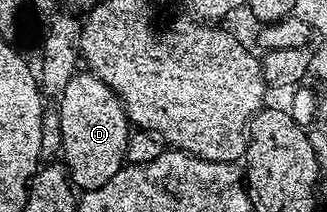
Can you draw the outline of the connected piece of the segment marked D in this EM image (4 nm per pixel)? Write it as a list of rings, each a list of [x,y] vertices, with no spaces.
[[[81,69],[71,77],[71,81],[67,81],[67,89],[63,89],[59,97],[59,110],[61,113],[61,155],[74,188],[87,192],[91,189],[99,189],[99,185],[107,185],[107,181],[111,181],[111,177],[115,177],[115,173],[119,173],[119,169],[126,166],[125,150],[131,130],[129,118],[119,97],[107,84],[99,81],[99,77],[92,71]]]

